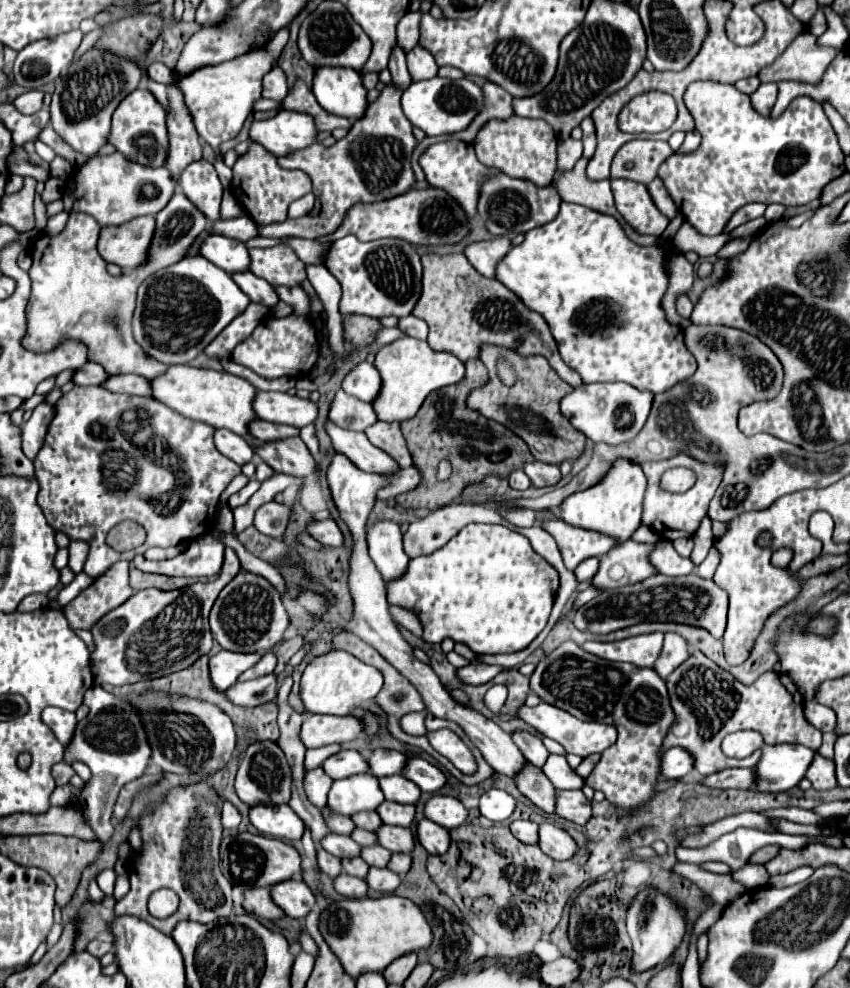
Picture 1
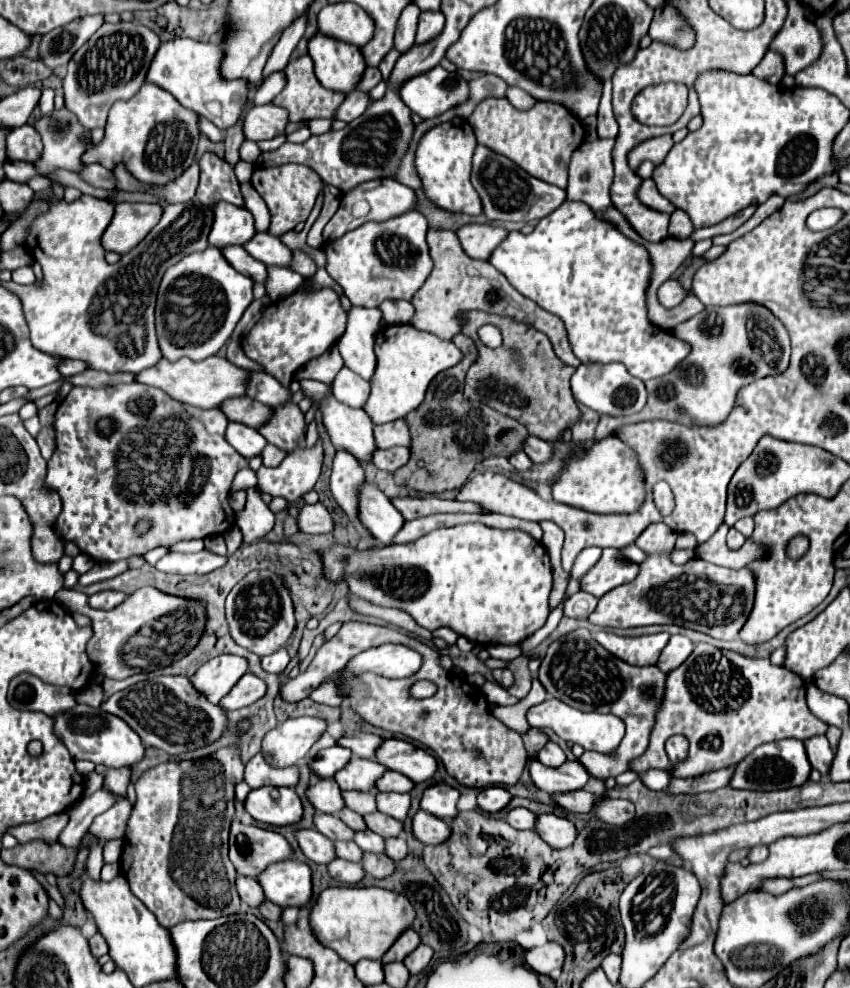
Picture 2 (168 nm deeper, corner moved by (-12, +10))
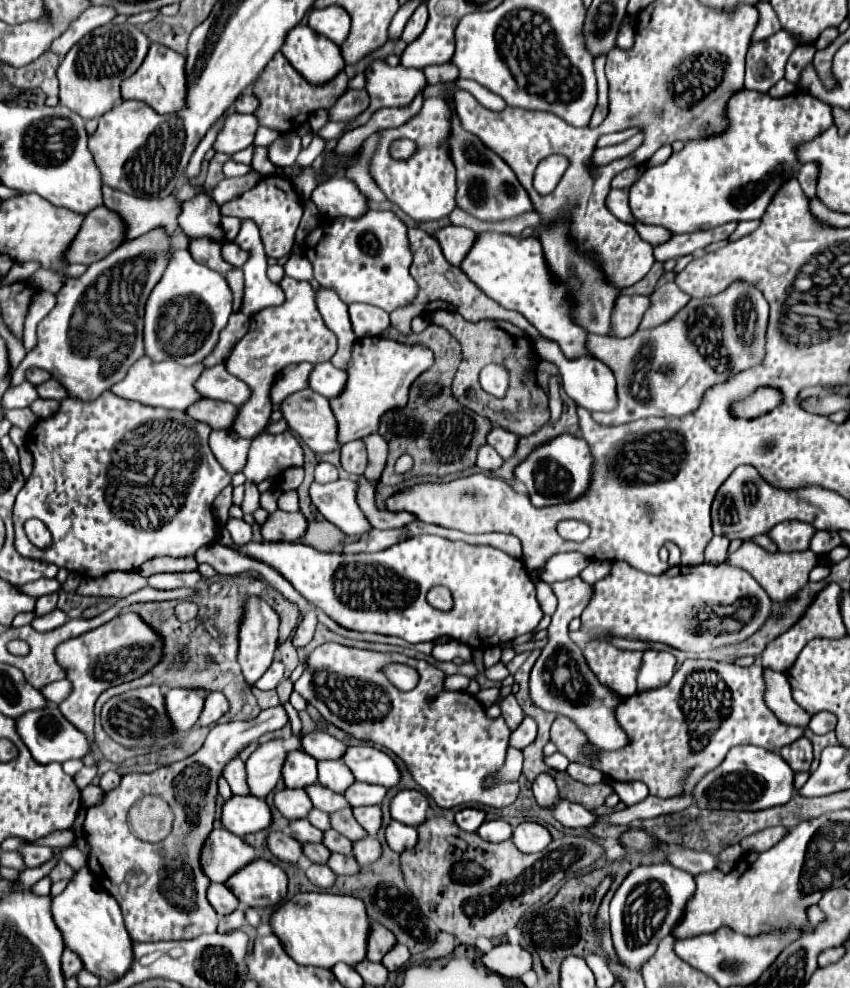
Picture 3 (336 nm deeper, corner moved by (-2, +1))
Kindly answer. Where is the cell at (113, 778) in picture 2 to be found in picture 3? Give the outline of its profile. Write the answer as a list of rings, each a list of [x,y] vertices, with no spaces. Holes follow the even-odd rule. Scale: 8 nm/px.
[[[86,786],[82,790],[82,806],[90,808],[94,802],[98,802],[98,798],[102,798],[102,788],[100,786]]]

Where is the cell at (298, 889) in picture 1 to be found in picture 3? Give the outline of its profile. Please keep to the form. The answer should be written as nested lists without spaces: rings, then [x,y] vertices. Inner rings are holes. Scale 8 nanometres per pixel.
[[[256,858],[234,872],[226,884],[230,892],[246,906],[264,908],[276,906],[288,892],[288,878],[284,870],[264,858]]]

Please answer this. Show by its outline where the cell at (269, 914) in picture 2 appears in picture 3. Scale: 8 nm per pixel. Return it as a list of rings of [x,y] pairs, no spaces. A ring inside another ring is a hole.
[[[238,908],[238,910],[234,910],[232,914],[220,918],[220,922],[218,922],[218,932],[220,932],[220,934],[232,932],[232,930],[238,930],[242,924],[244,924],[244,912],[242,912],[242,908]]]

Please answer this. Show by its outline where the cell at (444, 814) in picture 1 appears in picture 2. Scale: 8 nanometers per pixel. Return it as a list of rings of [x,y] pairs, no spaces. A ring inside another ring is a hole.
[[[430,785],[420,801],[420,807],[444,821],[452,821],[458,815],[458,789],[450,785]]]

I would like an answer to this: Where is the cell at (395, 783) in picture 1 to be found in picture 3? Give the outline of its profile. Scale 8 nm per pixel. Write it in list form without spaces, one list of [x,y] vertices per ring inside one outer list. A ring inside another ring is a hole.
[[[354,782],[348,786],[342,794],[346,802],[356,808],[356,806],[370,806],[370,804],[380,804],[386,796],[386,788],[376,786],[376,784],[366,784],[366,782]]]

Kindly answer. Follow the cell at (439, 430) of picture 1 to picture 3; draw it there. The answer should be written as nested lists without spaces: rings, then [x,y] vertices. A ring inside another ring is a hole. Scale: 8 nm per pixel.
[[[428,324],[428,328],[424,332],[408,334],[408,336],[396,332],[390,326],[382,334],[382,338],[390,338],[390,340],[396,340],[396,342],[402,342],[408,346],[414,346],[414,344],[426,346],[426,348],[434,350],[436,360],[428,370],[424,370],[412,382],[406,406],[388,410],[380,418],[378,434],[382,434],[382,438],[386,438],[386,442],[388,442],[388,460],[386,460],[386,468],[382,472],[380,484],[394,486],[394,484],[400,484],[404,478],[412,478],[418,474],[420,476],[446,476],[452,472],[472,468],[476,450],[478,450],[478,446],[486,444],[486,434],[490,432],[492,422],[474,414],[472,410],[464,408],[452,396],[452,390],[450,390],[452,378],[462,360],[460,342],[448,330],[444,330],[442,326],[436,326],[436,324]],[[402,454],[410,454],[414,460],[414,466],[408,474],[398,476],[394,472],[394,464]]]

